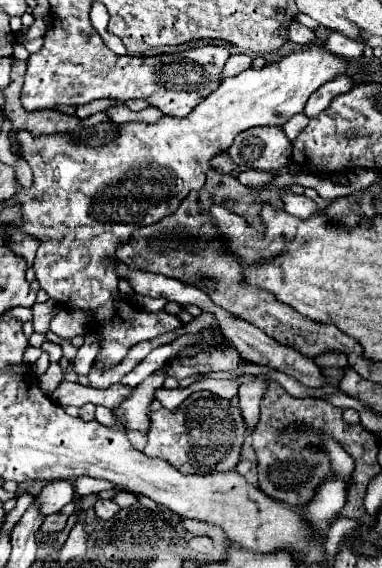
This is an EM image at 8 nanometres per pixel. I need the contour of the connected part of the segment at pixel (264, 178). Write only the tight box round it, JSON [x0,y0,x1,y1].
[236,171,274,189]

